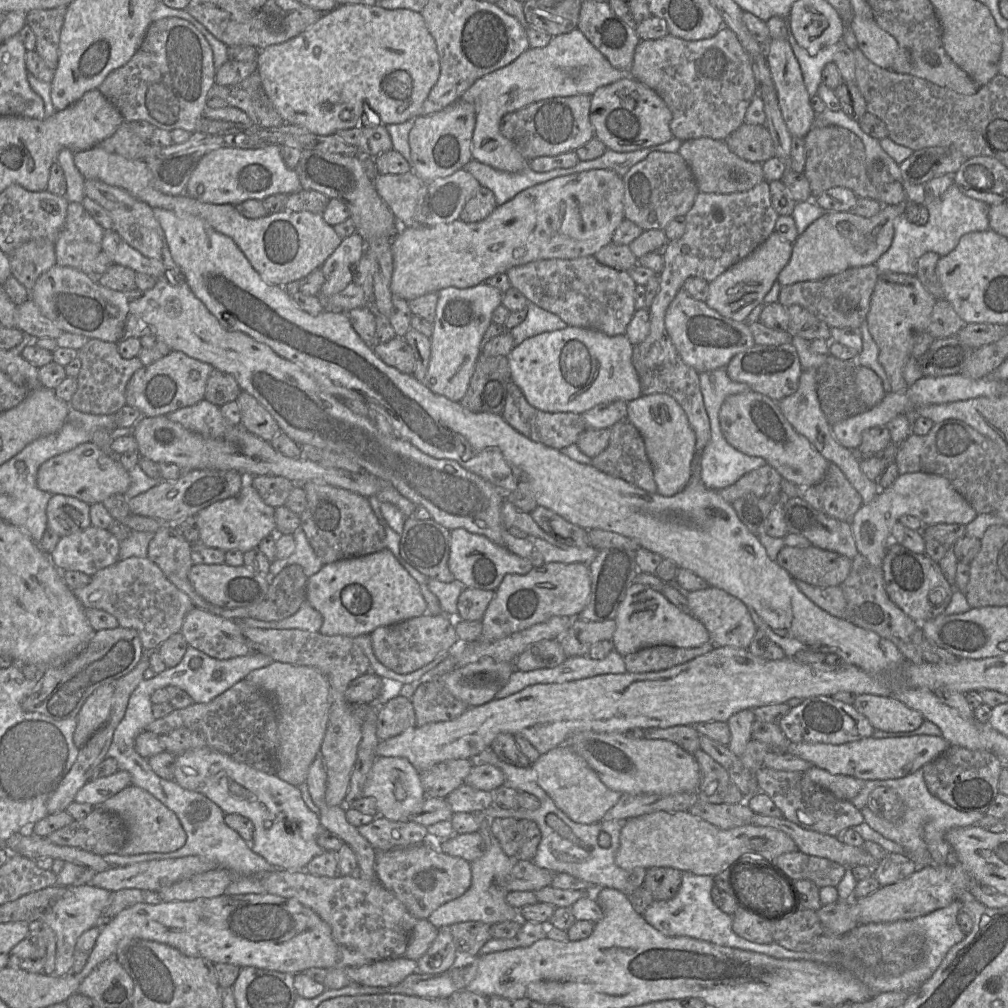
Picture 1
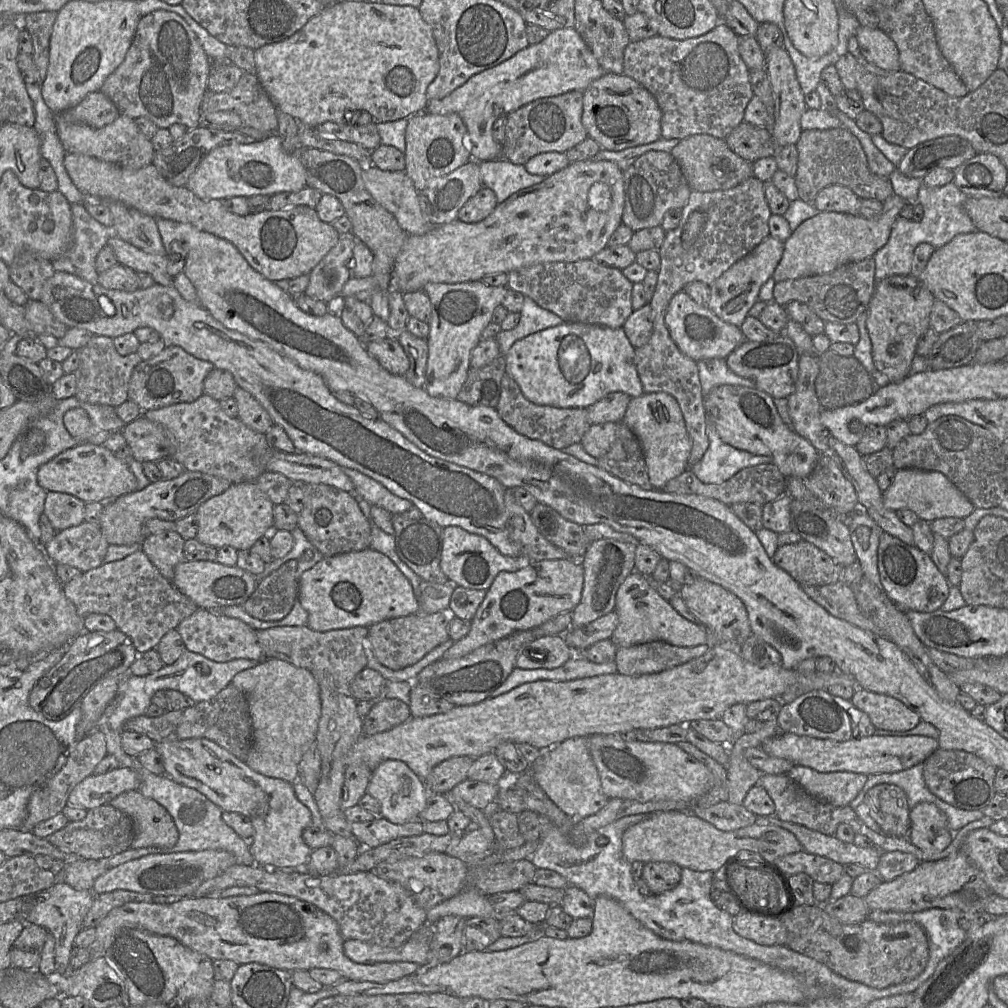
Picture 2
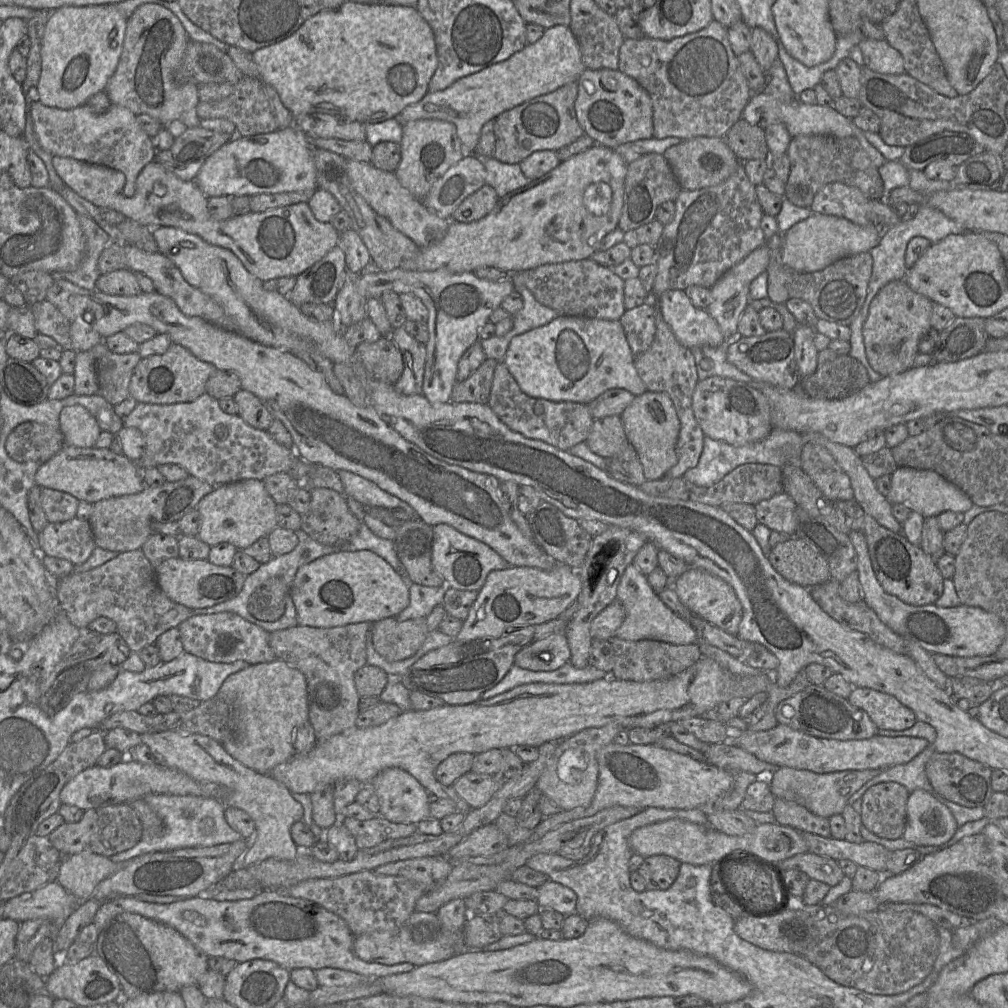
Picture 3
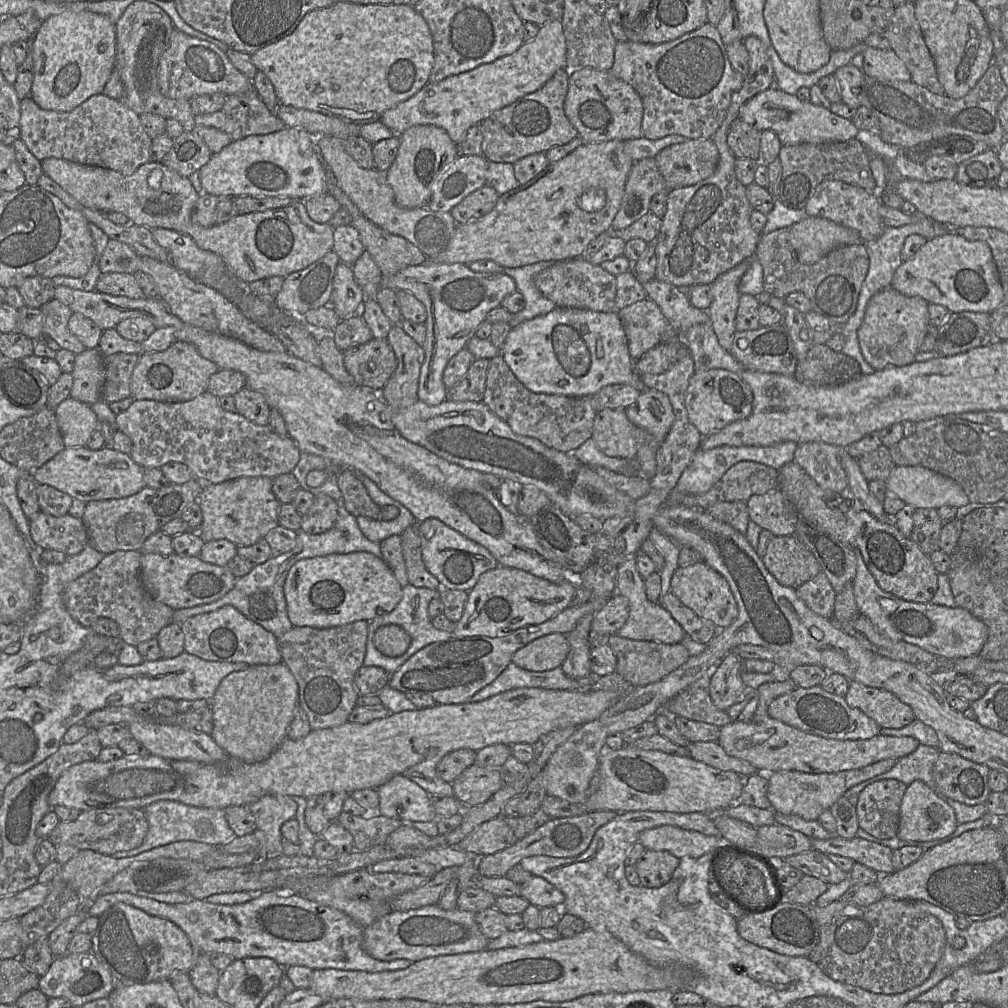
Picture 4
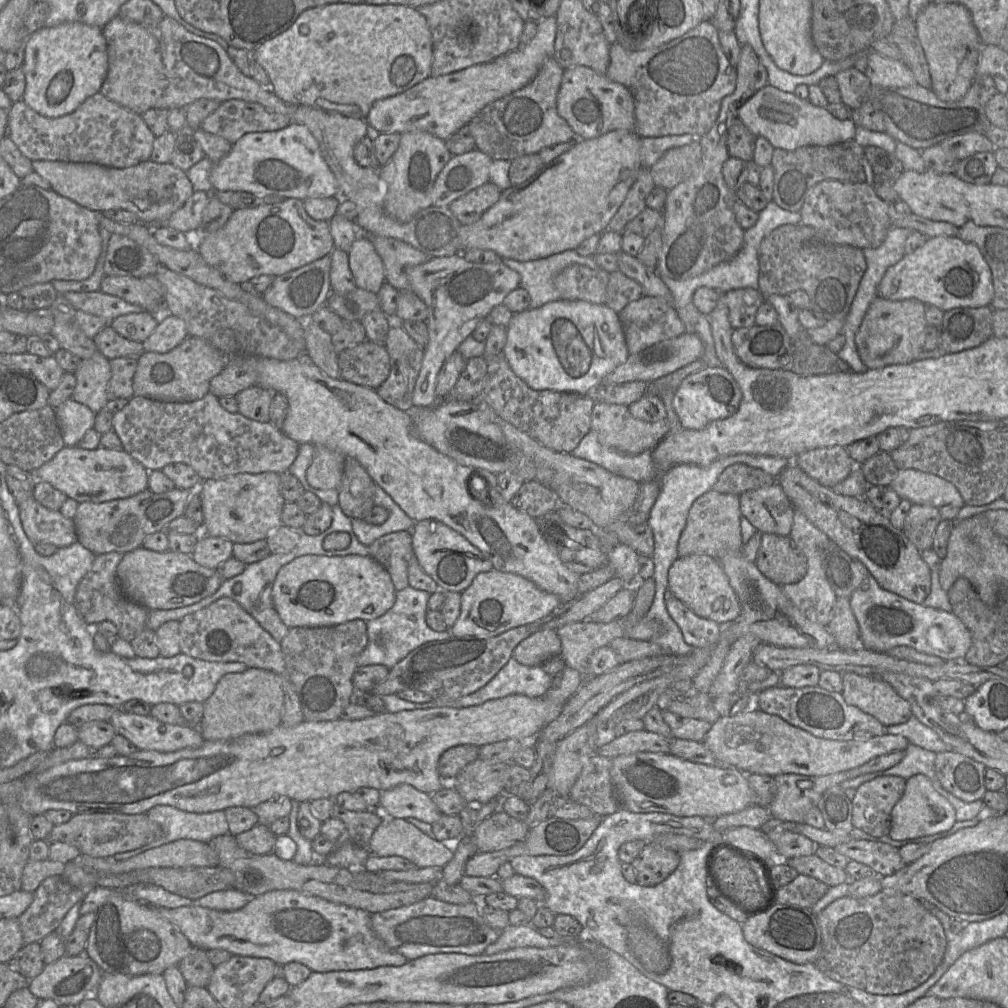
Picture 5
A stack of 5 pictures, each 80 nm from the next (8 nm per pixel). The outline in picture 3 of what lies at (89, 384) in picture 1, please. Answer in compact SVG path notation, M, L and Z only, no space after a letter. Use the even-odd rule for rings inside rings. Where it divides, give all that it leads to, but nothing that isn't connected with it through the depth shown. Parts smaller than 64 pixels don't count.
M102 340L92 353L98 378L98 392L112 406L130 397L129 384L134 368L142 359L137 352L116 354Z

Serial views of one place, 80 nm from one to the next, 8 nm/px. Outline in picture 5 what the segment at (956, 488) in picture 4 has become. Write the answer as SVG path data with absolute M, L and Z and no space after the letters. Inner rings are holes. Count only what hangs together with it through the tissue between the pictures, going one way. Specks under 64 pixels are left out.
M899 469L889 486L901 499L907 499L912 504L932 506L938 509L948 504L960 508L965 505L961 494L952 483L934 474L915 469Z

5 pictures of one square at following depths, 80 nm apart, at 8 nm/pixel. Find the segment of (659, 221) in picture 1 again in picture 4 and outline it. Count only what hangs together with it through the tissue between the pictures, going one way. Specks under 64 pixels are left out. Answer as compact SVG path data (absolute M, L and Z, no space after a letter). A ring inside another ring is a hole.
M655 158L634 161L625 184L620 208L613 219L611 232L628 227L650 211L652 197L668 191Z

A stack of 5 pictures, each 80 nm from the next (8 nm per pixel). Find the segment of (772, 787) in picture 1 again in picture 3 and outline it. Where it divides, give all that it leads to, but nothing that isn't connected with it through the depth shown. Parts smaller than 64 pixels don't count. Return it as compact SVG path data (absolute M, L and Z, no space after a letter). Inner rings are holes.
M775 798L772 813L775 822L779 825L825 838L832 837L829 818L817 816L795 802Z

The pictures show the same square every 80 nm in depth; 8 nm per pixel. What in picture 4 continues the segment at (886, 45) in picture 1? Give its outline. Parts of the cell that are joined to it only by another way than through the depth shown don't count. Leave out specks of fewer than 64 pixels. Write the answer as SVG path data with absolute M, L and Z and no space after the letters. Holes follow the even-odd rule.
M867 47L862 54L862 72L865 76L886 81L911 81L911 74L906 65L891 48L881 50Z

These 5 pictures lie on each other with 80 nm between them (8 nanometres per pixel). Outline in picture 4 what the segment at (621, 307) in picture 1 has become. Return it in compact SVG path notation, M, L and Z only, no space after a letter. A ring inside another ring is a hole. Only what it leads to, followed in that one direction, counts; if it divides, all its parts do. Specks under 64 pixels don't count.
M573 258L557 261L534 277L534 284L540 293L557 307L587 309L595 312L617 313L615 297L616 277L600 265L593 264L589 258Z

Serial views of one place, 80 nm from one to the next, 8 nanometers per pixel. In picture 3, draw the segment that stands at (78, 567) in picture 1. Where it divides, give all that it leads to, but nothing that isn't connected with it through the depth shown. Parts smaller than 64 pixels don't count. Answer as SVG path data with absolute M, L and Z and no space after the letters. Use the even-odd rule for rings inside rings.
M76 517L60 523L48 522L38 533L38 545L41 556L65 559L73 565L84 563L96 548L89 522Z

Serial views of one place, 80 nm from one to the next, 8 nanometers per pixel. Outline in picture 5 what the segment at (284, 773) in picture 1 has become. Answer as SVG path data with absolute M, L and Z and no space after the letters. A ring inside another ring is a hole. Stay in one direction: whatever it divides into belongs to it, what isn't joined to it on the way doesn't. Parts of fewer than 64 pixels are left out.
M258 668L226 674L203 705L204 715L197 728L205 741L229 741L245 734L270 732L282 722L284 693L281 677Z

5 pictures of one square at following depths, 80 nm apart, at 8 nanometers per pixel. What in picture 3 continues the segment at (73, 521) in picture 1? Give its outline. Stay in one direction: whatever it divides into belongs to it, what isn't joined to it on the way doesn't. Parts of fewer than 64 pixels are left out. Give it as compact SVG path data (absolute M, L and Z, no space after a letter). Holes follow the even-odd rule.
M50 488L41 489L41 506L50 523L60 523L76 517L79 502L69 493Z

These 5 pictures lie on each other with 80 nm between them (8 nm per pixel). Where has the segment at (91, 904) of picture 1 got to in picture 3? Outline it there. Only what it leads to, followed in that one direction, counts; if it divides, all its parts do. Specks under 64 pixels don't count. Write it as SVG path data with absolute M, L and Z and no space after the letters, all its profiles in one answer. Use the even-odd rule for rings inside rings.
M49 881L43 886L14 898L8 899L4 902L3 918L10 918L19 923L31 919L48 919L55 924L56 930L59 929L66 919L77 908L79 901L74 895L62 887L58 881Z

